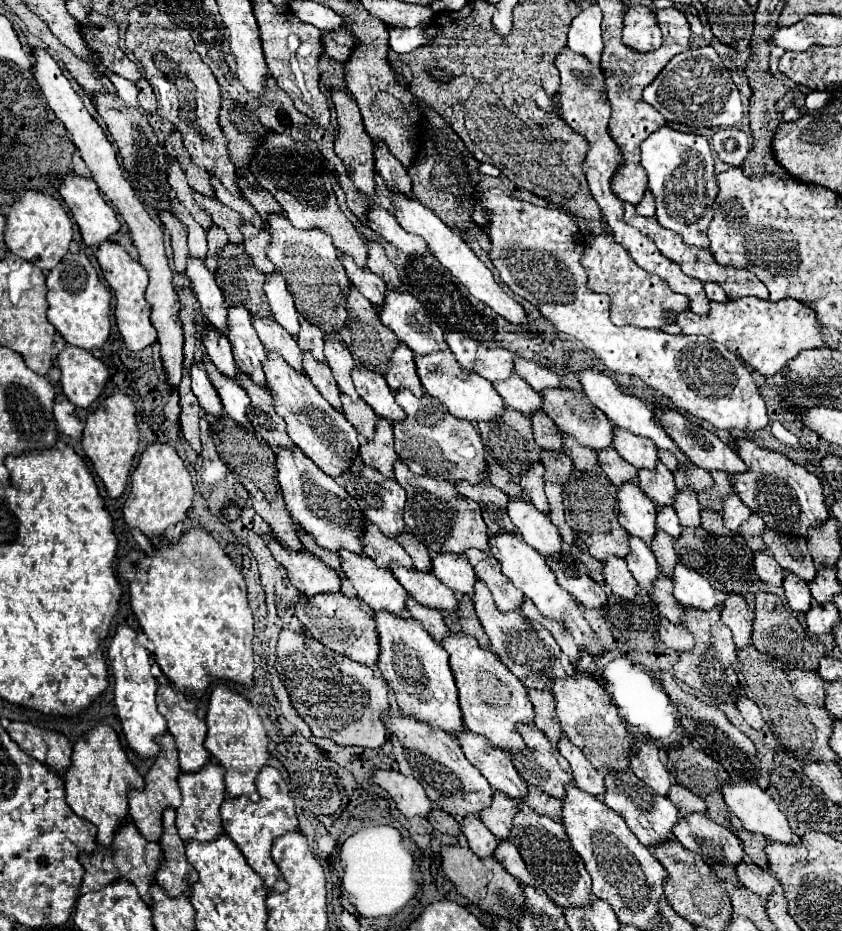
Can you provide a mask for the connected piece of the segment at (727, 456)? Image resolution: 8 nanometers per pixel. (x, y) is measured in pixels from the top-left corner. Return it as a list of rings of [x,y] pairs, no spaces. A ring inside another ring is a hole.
[[[656,406],[654,408],[656,412],[656,418],[664,424],[666,432],[670,432],[672,440],[680,446],[680,450],[690,458],[692,464],[696,464],[698,468],[704,468],[708,472],[714,472],[714,470],[720,470],[720,472],[726,472],[726,474],[736,474],[736,472],[746,472],[748,466],[740,460],[738,452],[732,450],[730,446],[726,446],[716,434],[712,434],[710,430],[704,430],[700,428],[696,422],[692,420],[686,420],[686,416],[682,416],[678,410],[670,410],[670,408],[662,408],[662,406]]]

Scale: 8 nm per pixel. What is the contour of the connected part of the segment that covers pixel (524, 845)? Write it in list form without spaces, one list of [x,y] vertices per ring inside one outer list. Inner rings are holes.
[[[520,808],[512,826],[512,842],[516,844],[516,848],[520,848],[520,854],[528,864],[532,876],[536,876],[536,886],[542,888],[550,896],[550,900],[554,900],[558,906],[590,908],[590,876],[584,868],[584,862],[574,852],[568,834],[560,822],[540,816],[528,808]]]

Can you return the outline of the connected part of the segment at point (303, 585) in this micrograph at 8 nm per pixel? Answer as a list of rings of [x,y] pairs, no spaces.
[[[274,540],[272,554],[288,570],[290,582],[300,590],[302,596],[340,592],[340,576],[324,566],[324,562],[316,560],[316,556],[308,552],[292,552]]]

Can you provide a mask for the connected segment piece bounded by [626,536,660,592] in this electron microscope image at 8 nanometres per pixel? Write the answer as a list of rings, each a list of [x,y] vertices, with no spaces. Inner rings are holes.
[[[630,536],[630,548],[632,548],[632,552],[626,558],[628,568],[630,568],[632,576],[636,578],[636,582],[640,584],[640,588],[650,592],[654,588],[656,578],[660,576],[656,558],[654,558],[652,550],[642,540],[636,540],[634,536]]]

